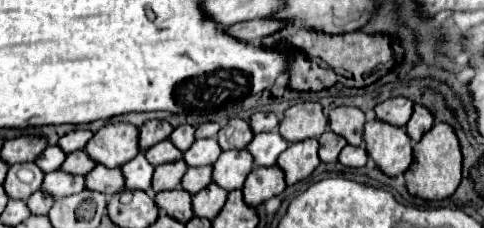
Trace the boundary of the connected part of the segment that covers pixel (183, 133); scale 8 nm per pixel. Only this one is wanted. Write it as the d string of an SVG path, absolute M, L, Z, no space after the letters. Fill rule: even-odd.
M180 125L172 131L170 135L170 141L180 149L180 151L186 151L190 149L190 145L194 143L194 127L192 125Z

